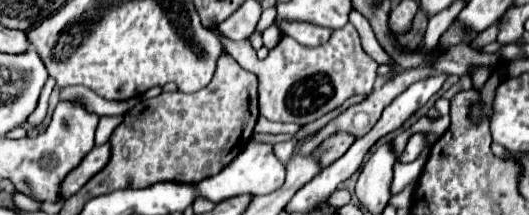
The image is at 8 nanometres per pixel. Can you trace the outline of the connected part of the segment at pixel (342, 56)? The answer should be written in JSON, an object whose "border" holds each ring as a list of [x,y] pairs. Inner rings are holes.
{"border":[[[353,24],[333,31],[331,40],[321,48],[305,48],[297,40],[283,36],[281,42],[269,50],[265,60],[259,60],[249,40],[233,42],[221,38],[225,50],[249,72],[259,78],[259,110],[261,116],[275,122],[305,120],[305,124],[337,110],[347,98],[355,94],[369,94],[375,82],[377,62],[361,48],[359,34]]]}

